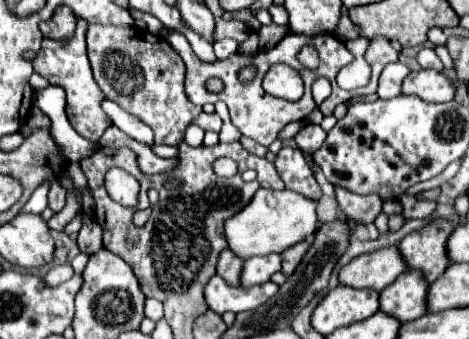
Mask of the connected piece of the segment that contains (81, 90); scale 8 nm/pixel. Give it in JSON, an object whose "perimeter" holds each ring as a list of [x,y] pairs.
{"perimeter":[[[77,21],[77,29],[75,29],[75,35],[73,35],[71,41],[59,43],[59,41],[43,39],[41,51],[37,53],[37,57],[33,61],[33,67],[51,85],[59,85],[59,87],[65,89],[65,93],[67,93],[67,107],[65,107],[65,111],[67,111],[69,123],[73,125],[73,129],[81,137],[85,137],[87,141],[97,145],[101,135],[103,135],[103,131],[109,127],[111,119],[101,109],[101,101],[103,101],[105,95],[101,93],[99,85],[93,79],[93,73],[91,73],[91,65],[89,65],[87,51],[85,51],[85,31],[87,31],[85,21]]]}

